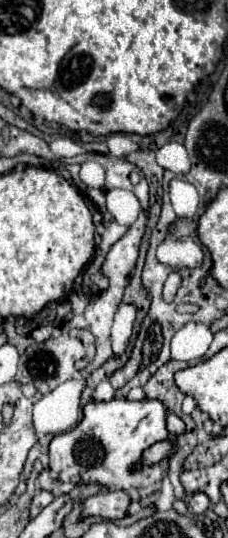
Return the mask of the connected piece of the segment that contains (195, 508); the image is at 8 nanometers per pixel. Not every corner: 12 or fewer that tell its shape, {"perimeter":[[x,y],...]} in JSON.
{"perimeter":[[193,493],[187,499],[189,513],[201,515],[209,507],[207,495]]}

